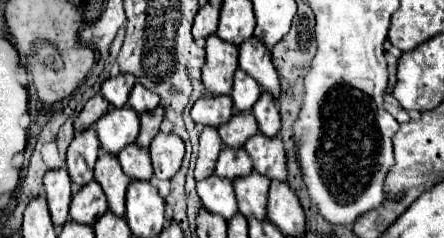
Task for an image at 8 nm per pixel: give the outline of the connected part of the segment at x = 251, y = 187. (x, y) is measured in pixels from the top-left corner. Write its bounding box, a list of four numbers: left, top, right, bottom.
[235,172,269,218]

